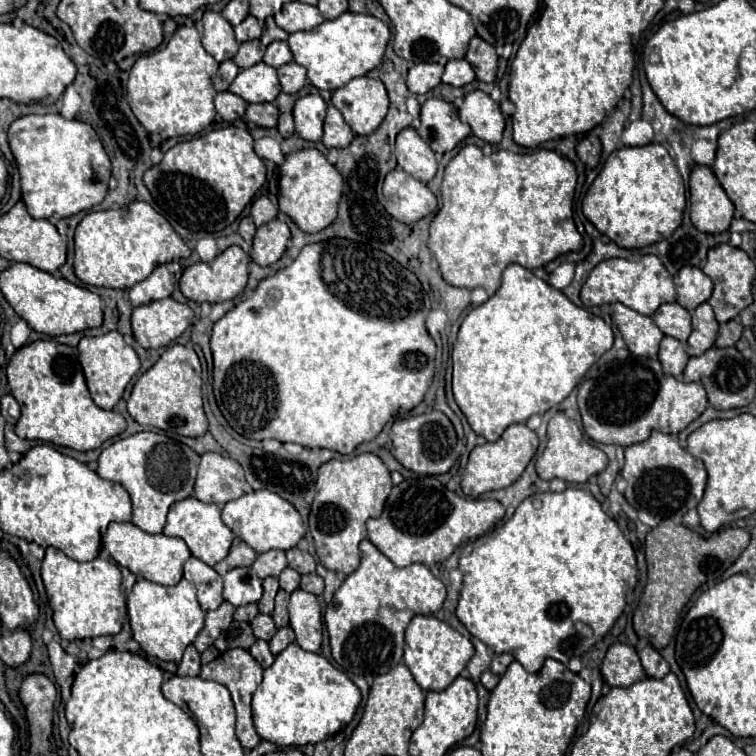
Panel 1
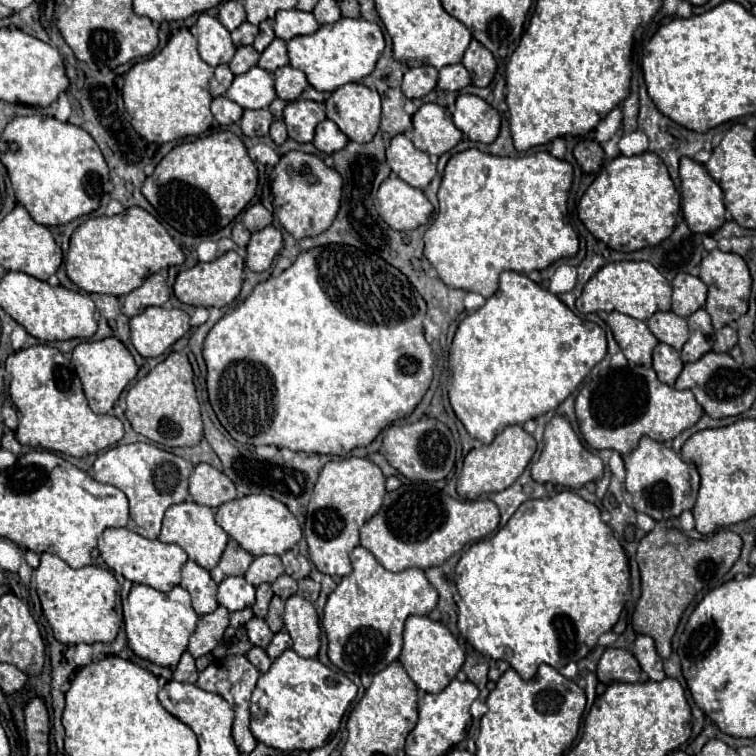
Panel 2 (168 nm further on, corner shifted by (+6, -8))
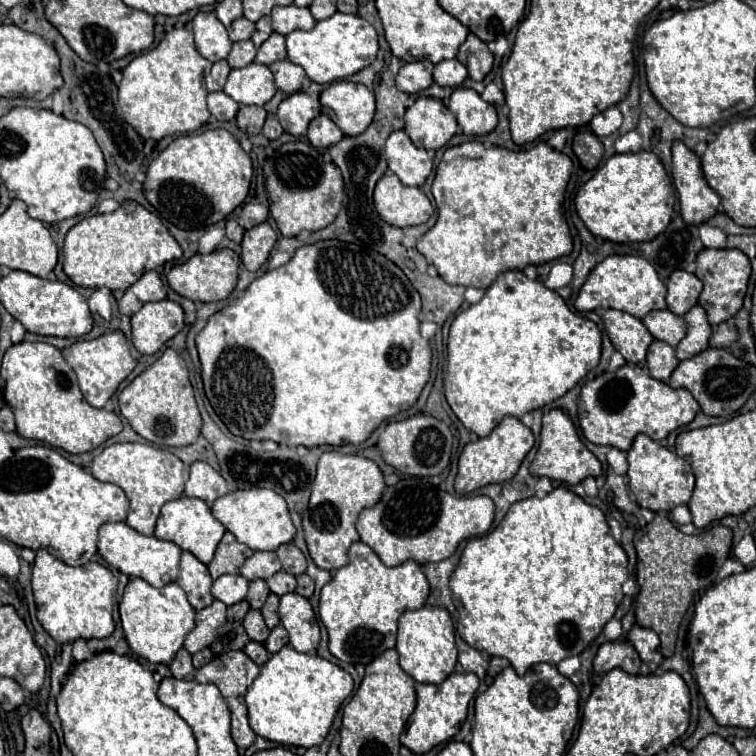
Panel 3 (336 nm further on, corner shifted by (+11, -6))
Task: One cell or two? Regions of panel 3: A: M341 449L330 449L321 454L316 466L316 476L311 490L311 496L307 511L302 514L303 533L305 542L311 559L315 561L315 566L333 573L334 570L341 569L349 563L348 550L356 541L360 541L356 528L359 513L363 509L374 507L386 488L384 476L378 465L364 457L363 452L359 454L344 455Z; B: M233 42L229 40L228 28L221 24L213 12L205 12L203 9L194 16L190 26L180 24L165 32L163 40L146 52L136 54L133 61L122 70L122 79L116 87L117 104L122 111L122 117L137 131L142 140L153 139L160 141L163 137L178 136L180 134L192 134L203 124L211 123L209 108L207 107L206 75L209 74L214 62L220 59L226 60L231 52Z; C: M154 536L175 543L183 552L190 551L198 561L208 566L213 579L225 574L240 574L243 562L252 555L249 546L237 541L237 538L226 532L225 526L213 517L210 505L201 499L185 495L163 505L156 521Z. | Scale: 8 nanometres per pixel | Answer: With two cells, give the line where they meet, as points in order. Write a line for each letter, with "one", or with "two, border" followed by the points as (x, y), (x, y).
A: one
B: two, border (190, 26), (196, 50), (213, 62)
C: two, border (225, 531), (216, 548), (208, 565)

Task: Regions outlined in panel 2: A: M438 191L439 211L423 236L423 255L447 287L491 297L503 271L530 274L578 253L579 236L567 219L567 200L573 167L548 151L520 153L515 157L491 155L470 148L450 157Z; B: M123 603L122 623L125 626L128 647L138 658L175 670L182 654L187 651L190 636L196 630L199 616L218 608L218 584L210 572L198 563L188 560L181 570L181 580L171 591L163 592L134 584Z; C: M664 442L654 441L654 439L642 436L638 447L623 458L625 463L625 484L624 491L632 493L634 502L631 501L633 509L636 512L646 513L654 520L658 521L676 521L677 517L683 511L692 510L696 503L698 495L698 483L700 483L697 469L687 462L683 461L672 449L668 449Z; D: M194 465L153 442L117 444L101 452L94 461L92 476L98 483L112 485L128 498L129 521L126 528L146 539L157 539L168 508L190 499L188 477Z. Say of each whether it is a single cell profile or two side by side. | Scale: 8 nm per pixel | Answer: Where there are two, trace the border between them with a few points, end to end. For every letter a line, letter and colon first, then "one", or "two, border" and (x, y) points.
A: one
B: two, border (179, 583), (189, 594), (191, 607), (199, 615)
C: one
D: one

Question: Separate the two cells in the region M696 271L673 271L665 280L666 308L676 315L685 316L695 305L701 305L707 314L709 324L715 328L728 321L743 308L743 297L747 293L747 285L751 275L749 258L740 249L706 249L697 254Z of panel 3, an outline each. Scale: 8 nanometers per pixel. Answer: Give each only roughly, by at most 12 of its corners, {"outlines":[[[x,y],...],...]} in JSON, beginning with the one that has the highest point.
{"outlines":[[[706,249],[694,274],[715,328],[743,308],[751,275],[740,249]],[[673,271],[665,280],[666,308],[685,316],[698,305],[703,283]]]}

